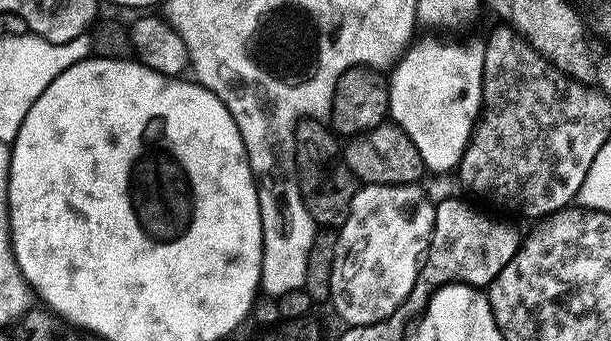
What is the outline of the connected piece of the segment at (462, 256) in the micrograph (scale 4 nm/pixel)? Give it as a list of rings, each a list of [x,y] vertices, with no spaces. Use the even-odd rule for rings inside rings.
[[[454,197],[447,201],[439,200],[434,206],[434,230],[430,236],[430,247],[424,254],[418,278],[410,292],[410,305],[418,305],[422,297],[429,301],[430,294],[442,285],[461,283],[475,287],[489,286],[517,255],[519,244],[520,236],[512,226]]]

